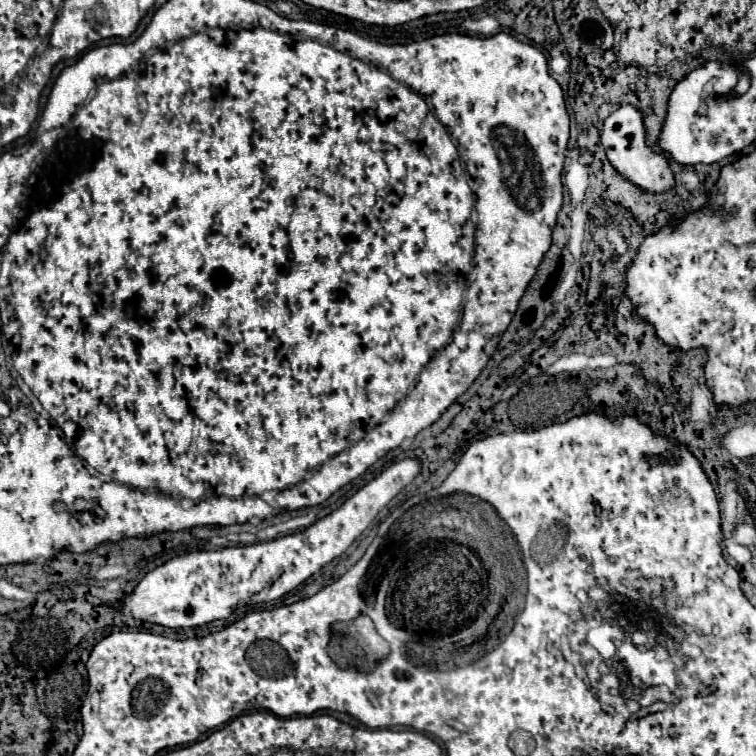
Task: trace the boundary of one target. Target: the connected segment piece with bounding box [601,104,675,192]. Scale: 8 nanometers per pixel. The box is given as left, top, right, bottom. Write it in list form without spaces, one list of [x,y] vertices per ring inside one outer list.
[[[623,104],[617,112],[613,112],[605,120],[603,132],[601,132],[601,142],[605,146],[609,162],[615,166],[615,170],[621,176],[625,176],[627,180],[631,180],[633,184],[641,186],[643,190],[665,192],[675,184],[673,172],[667,168],[667,158],[663,154],[655,154],[649,146],[645,146],[643,118],[641,118],[641,114],[639,114],[639,110],[635,106]]]

